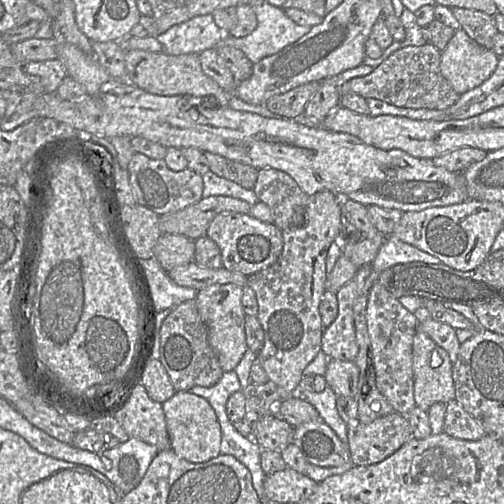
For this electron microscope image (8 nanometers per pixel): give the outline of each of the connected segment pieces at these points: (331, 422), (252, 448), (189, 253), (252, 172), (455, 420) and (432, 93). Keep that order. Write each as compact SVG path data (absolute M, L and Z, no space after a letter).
M327 385L321 392L313 392L304 387L297 388L291 396L304 400L318 411L321 420L337 434L341 441L347 442L348 424L341 418L336 408L336 393Z
M223 403L223 413L227 419L227 425L226 425L227 437L222 438L224 440L221 440L221 445L220 445L221 453L234 456L250 471L253 487L255 488L260 498L260 501L262 502L264 498L264 480L266 477L266 474L261 467L261 461L260 461L260 454L262 448L252 438L247 438L241 435L234 428L233 423L231 423L228 420L226 408L224 408L224 403Z
M162 233L154 248L154 256L162 268L172 269L194 262L195 240L180 234Z
M205 151L203 153L205 158L208 161L209 169L213 173L215 173L217 176L233 181L245 189L254 188L256 180L257 180L258 172L261 169L256 169L250 165L227 159L223 156L214 154L212 152Z
M454 398L447 403L443 432L451 437L477 441L486 435L482 425Z
M431 43L407 46L392 53L367 76L345 82L340 87L340 95L353 93L365 99L378 99L397 107L411 109L446 109L454 105L460 95L443 77L440 62L441 52Z

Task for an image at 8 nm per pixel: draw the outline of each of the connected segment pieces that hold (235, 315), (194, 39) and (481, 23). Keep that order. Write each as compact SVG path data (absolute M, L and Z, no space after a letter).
M213 284L198 290L195 297L196 305L202 321L207 328L208 342L215 352L224 372L235 371L248 349L245 338L245 313L241 298L243 287L228 284Z
M212 14L200 15L172 26L155 38L168 55L200 54L215 48L225 32L215 23Z
M450 8L460 28L480 46L492 50L493 39L498 33L494 16L478 10Z

